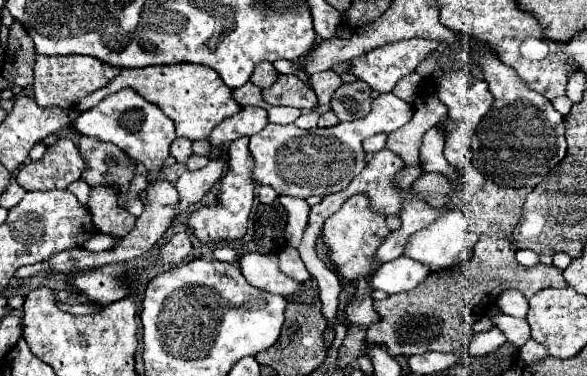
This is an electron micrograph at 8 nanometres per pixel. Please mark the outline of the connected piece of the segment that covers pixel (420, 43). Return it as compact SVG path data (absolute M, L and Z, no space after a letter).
M419 37L407 39L407 41L399 41L399 43L387 43L387 45L383 45L383 47L375 47L375 51L367 51L367 55L361 55L359 59L353 59L353 61L335 65L333 71L337 71L339 75L341 75L341 73L351 73L351 75L355 75L357 79L365 81L371 89L375 89L375 91L379 91L379 93L389 93L401 77L413 73L413 71L417 69L417 65L419 65L431 51L435 51L437 47L439 47L439 43L429 41L429 39L419 39Z

